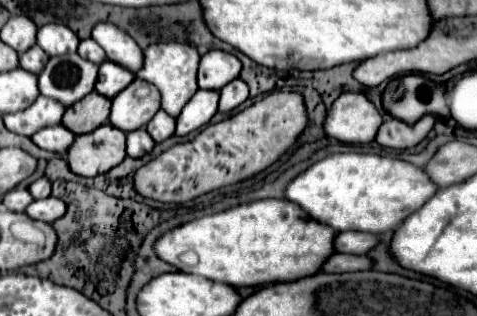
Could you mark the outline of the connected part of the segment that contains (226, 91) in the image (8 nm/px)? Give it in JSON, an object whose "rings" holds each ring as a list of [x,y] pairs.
{"rings":[[[241,79],[227,83],[219,93],[221,93],[219,111],[233,111],[235,107],[239,107],[249,97],[249,89],[247,89],[245,81],[241,81]]]}

